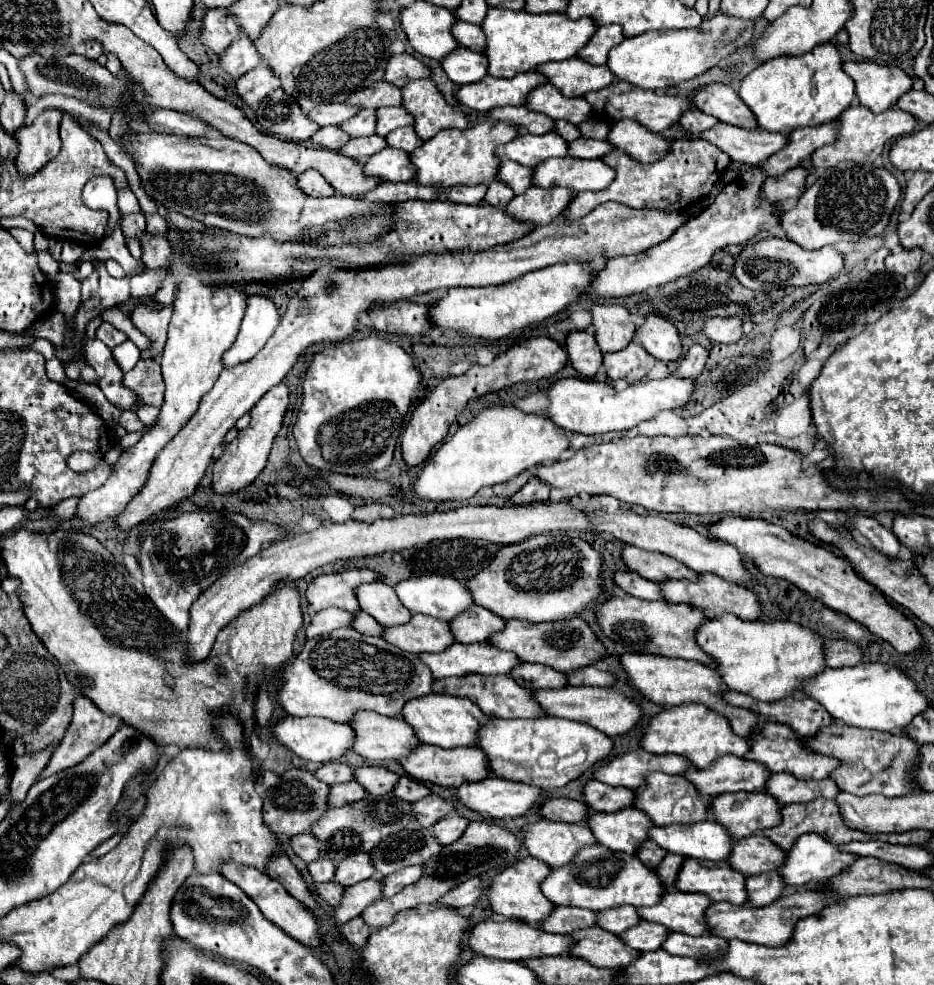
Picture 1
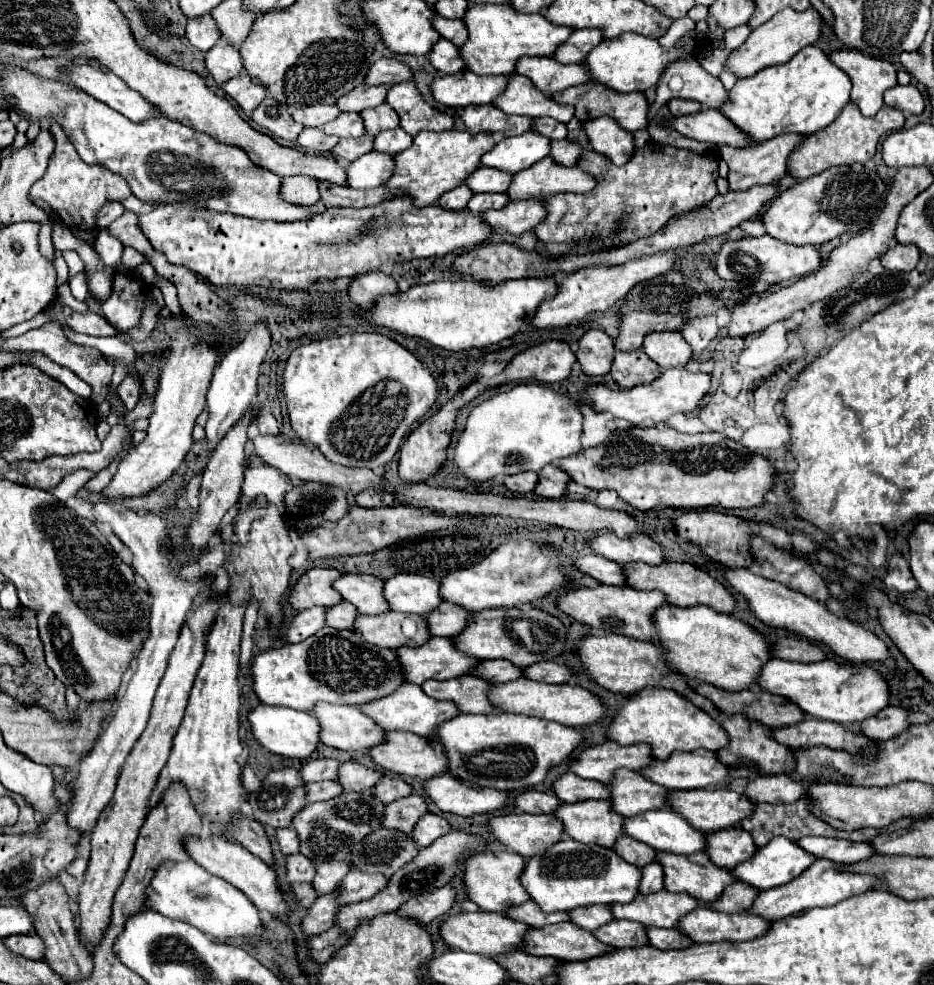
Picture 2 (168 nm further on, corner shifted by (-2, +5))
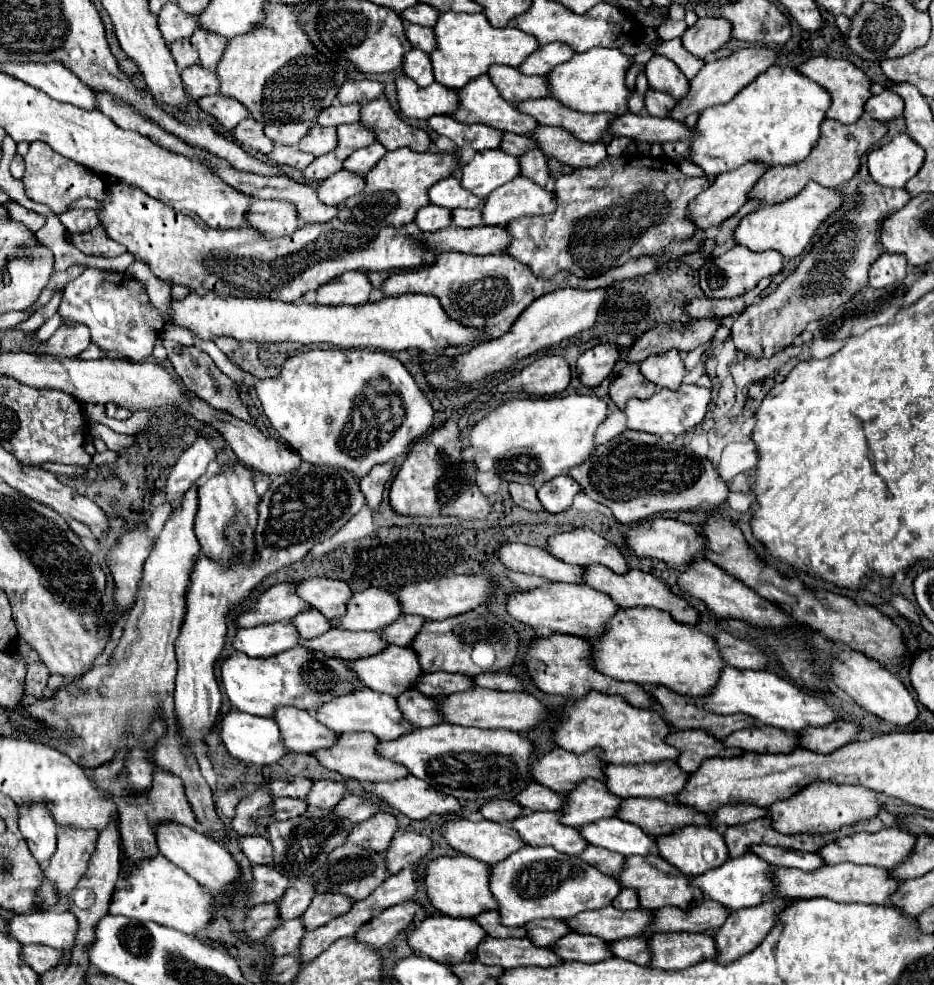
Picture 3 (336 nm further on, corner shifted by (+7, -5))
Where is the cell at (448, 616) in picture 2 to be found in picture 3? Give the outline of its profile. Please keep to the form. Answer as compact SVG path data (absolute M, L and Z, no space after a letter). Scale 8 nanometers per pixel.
M399 616L393 624L389 624L389 628L383 628L379 634L385 642L395 644L395 646L409 646L411 640L415 638L417 630L425 624L425 620L421 616Z

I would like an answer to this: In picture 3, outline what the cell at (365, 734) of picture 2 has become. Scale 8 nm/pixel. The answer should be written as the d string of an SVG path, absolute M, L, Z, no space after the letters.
M289 706L277 708L273 720L277 720L277 726L281 728L281 740L285 740L287 750L311 754L317 748L327 748L335 742L335 732L319 724L307 710Z

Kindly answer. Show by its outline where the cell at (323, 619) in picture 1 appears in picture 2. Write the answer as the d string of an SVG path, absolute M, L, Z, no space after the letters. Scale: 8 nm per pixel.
M314 606L314 608L298 612L296 618L290 622L290 626L282 630L282 636L288 642L302 642L324 626L326 626L326 608Z

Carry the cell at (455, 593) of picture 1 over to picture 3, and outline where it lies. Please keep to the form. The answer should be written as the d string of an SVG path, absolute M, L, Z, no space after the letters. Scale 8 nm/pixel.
M367 588L349 598L347 612L341 620L329 620L331 628L345 628L351 632L379 632L401 616L401 604L393 592Z

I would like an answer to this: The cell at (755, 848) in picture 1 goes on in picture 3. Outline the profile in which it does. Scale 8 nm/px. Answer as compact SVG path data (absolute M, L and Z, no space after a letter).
M683 828L673 836L657 836L659 856L685 876L697 876L721 866L727 856L723 836L715 828Z

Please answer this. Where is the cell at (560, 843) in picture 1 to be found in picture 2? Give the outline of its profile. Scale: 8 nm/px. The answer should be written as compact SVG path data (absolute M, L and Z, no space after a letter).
M502 814L490 818L490 830L504 846L532 858L566 838L562 822L554 814Z

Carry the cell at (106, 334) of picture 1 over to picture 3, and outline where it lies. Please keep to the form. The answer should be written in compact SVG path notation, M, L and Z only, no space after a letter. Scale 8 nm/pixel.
M61 324L57 332L43 342L33 354L53 354L53 356L77 356L91 344L89 330L83 328L81 324L71 326L71 324Z

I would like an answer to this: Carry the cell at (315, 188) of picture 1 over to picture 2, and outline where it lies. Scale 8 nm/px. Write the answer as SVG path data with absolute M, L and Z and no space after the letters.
M288 176L282 178L282 196L286 202L310 206L320 202L320 182L306 176Z

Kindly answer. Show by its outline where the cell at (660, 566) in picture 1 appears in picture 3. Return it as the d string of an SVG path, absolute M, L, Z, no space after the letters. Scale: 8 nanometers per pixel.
M575 528L571 532L549 536L545 550L567 564L587 566L597 562L617 574L625 574L629 570L623 554L611 542L587 528Z

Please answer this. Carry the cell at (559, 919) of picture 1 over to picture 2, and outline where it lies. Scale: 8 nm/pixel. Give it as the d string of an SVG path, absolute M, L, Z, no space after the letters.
M526 902L524 906L512 906L508 910L508 916L514 920L520 920L520 922L526 922L532 928L542 928L546 924L560 924L560 922L570 920L568 912L542 914L542 910L538 910L538 906L534 906L534 902Z

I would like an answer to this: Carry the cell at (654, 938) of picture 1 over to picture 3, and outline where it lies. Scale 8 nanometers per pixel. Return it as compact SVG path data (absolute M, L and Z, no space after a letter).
M565 934L557 944L551 944L553 952L561 956L563 962L601 962L611 956L607 944L595 936L583 936L583 934Z

